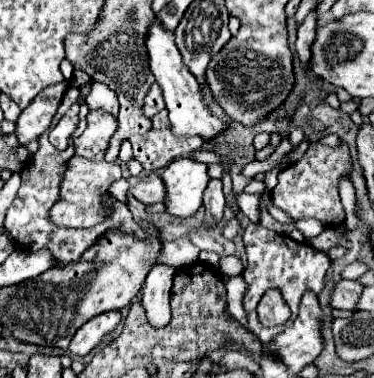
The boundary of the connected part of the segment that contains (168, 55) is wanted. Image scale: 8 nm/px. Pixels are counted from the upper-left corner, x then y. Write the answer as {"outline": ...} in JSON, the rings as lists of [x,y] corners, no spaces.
{"outline":[[[154,21],[148,27],[144,43],[150,57],[150,71],[156,77],[156,83],[160,85],[160,89],[164,91],[164,101],[166,101],[166,109],[170,111],[170,123],[172,123],[174,135],[200,135],[204,137],[204,141],[212,141],[214,137],[224,133],[226,125],[208,111],[208,107],[202,101],[200,85],[196,77],[182,63],[182,55],[174,45],[174,33],[162,27],[162,23]]]}

